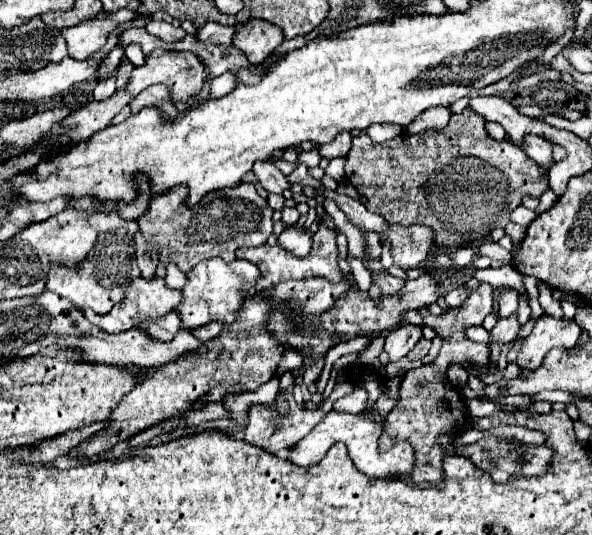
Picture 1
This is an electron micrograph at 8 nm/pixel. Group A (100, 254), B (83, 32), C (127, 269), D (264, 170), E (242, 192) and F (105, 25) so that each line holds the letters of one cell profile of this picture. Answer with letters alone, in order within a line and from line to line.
A C
B F
D
E

